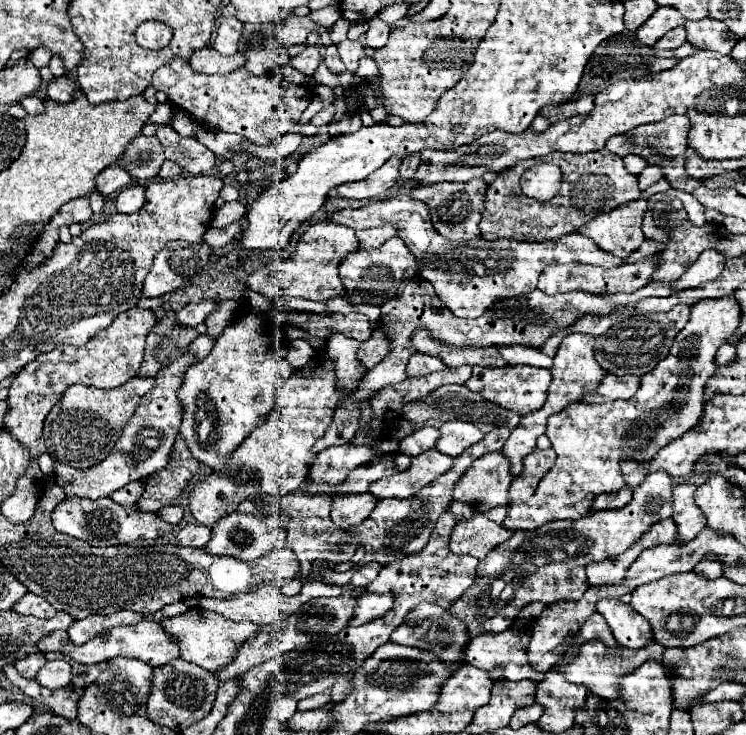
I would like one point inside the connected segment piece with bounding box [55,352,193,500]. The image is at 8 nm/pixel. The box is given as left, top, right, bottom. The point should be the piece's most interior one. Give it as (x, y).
(145, 445)

